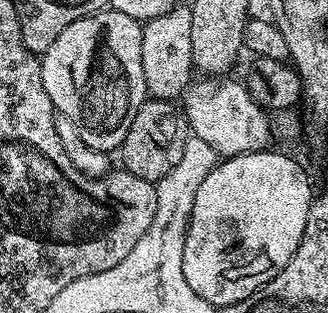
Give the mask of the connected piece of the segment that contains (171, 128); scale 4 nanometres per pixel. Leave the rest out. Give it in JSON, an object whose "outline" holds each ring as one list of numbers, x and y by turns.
{"outline":[[146,99,142,107,138,107,138,115,134,115,130,131,126,131,126,139,119,147,118,156,128,175,155,183,176,166,178,159,182,159,189,136,185,116,173,102]]}

